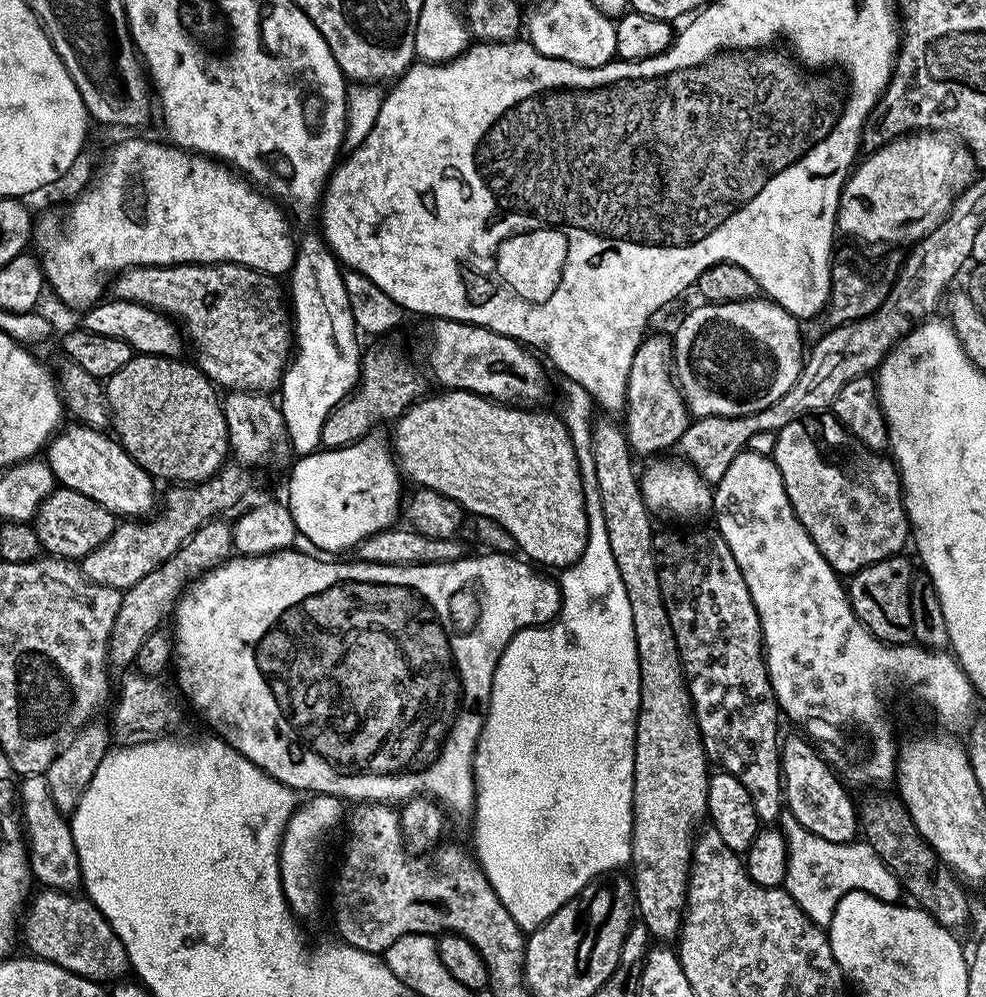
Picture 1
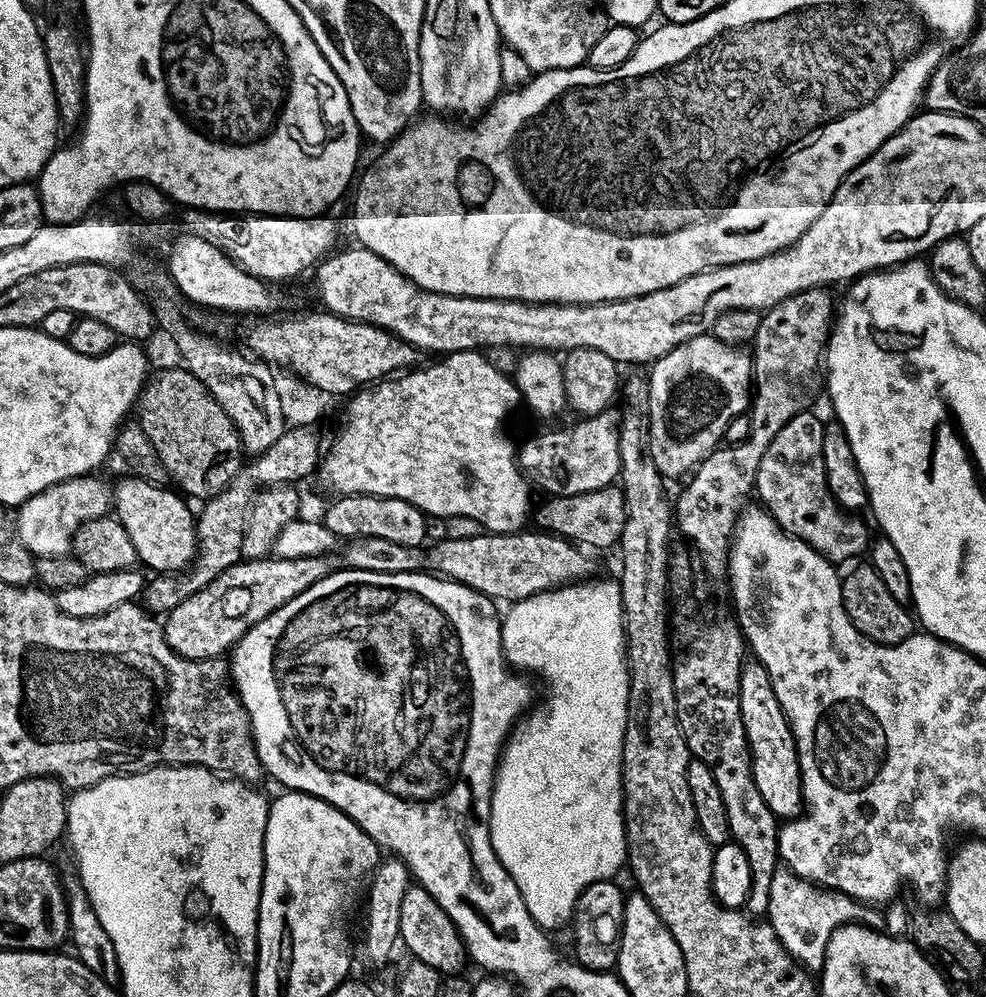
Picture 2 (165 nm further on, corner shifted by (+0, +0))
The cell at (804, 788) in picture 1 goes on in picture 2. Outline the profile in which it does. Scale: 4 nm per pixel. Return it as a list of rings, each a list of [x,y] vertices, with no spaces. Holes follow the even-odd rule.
[[[752,658],[745,663],[740,672],[740,713],[748,739],[748,751],[752,754],[752,773],[754,782],[772,813],[777,818],[796,818],[801,815],[800,807],[805,807],[804,789],[800,783],[800,763],[796,753],[796,739],[788,725],[786,714],[772,689],[770,678],[759,660]]]

